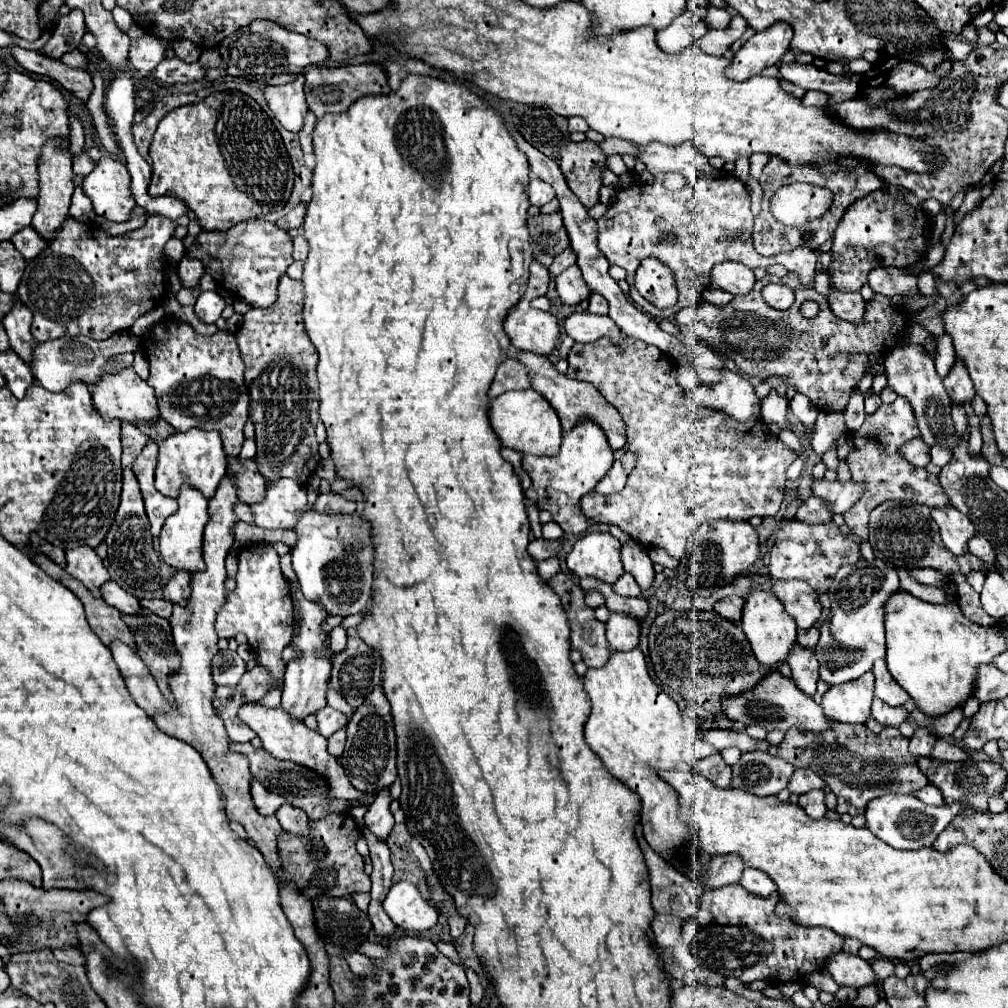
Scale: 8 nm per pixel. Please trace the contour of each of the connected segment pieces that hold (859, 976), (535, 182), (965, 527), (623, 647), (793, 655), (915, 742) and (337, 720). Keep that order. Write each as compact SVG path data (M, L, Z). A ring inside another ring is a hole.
M836 953L828 957L826 969L834 977L838 985L844 987L866 987L866 985L876 985L878 977L872 971L872 965L858 955L848 955L848 953Z
M532 177L530 179L530 203L536 205L536 207L542 207L546 205L548 201L552 201L556 195L552 191L552 187L548 183L544 183L542 179L538 177Z
M942 507L942 509L930 509L932 519L940 527L940 535L944 545L954 553L962 555L968 551L966 541L976 533L972 523L966 519L964 513L960 513L956 507Z
M612 613L606 623L606 639L612 651L630 651L638 645L640 619L628 613Z
M796 643L788 655L788 665L792 667L792 679L796 681L796 685L806 695L812 697L816 693L816 683L820 679L820 675L818 675L820 663L816 659L816 651Z
M916 731L910 739L910 753L916 757L930 755L930 743L936 741L936 737L930 731Z
M326 705L316 713L316 721L318 721L318 733L324 737L330 737L334 731L338 731L346 723L346 717L340 711Z

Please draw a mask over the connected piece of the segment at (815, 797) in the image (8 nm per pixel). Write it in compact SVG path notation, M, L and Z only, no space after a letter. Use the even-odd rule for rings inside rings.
M816 789L816 791L808 791L804 795L800 795L800 807L806 811L808 817L812 819L822 819L826 815L826 793Z

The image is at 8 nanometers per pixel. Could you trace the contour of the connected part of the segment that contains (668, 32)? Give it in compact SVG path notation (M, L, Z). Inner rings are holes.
M684 11L680 17L676 17L666 29L656 33L658 45L666 53L680 53L682 49L696 43L704 33L708 31L706 23L698 19L692 11Z

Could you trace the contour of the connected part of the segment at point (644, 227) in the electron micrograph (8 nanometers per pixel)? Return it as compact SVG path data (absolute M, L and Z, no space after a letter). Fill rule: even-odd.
M648 143L642 147L638 159L648 167L656 181L652 185L628 183L620 187L616 203L612 203L604 217L600 217L596 223L600 251L606 255L610 265L620 265L626 269L630 297L642 307L642 311L658 319L670 319L676 315L678 309L698 305L702 291L710 285L710 271L720 261L738 261L750 269L782 263L788 271L794 271L806 287L814 283L816 253L812 249L798 247L792 251L792 257L762 257L760 253L756 253L752 245L754 215L750 211L750 193L742 185L742 181L734 179L730 173L716 171L708 163L708 159L700 159L700 155L692 155L692 151L688 151L686 185L678 191L672 191L666 189L660 181L660 175L680 173L668 171L668 145ZM648 257L662 261L676 275L676 287L680 297L674 307L658 309L652 303L648 303L634 287L634 273L640 267L640 263Z

